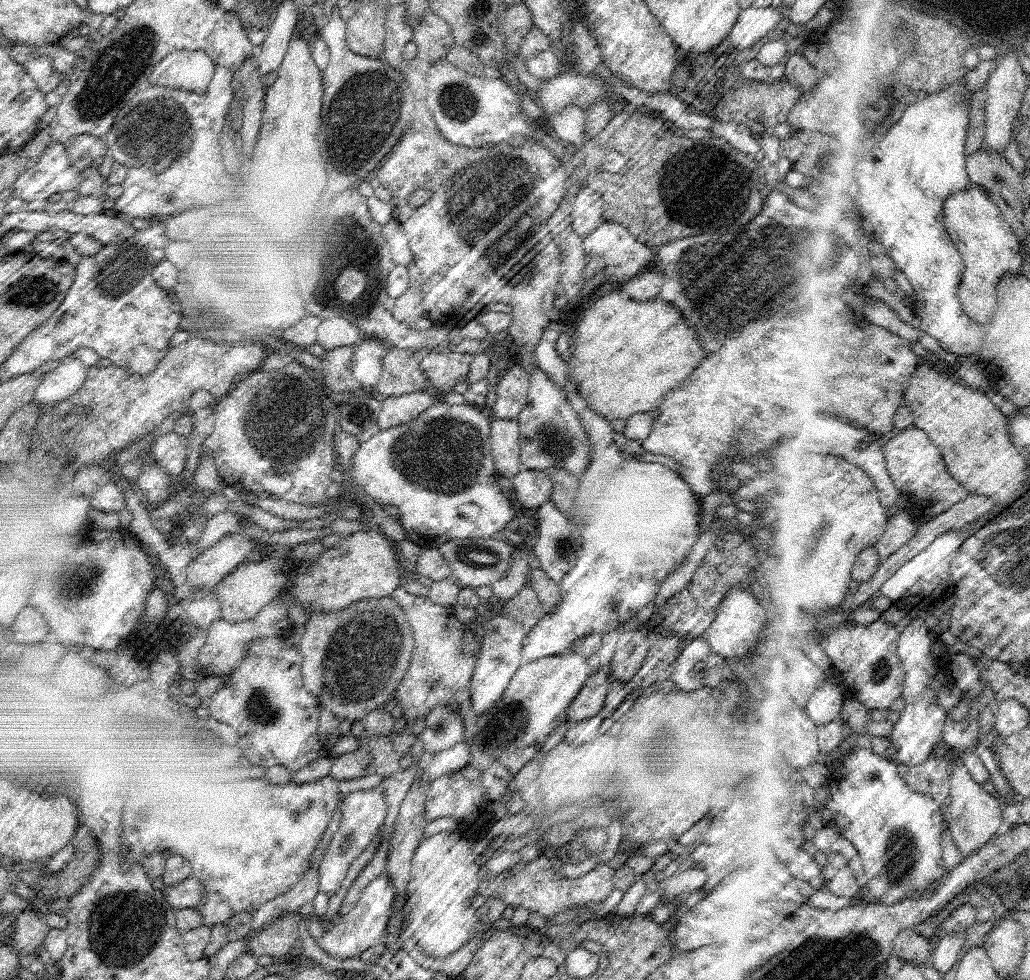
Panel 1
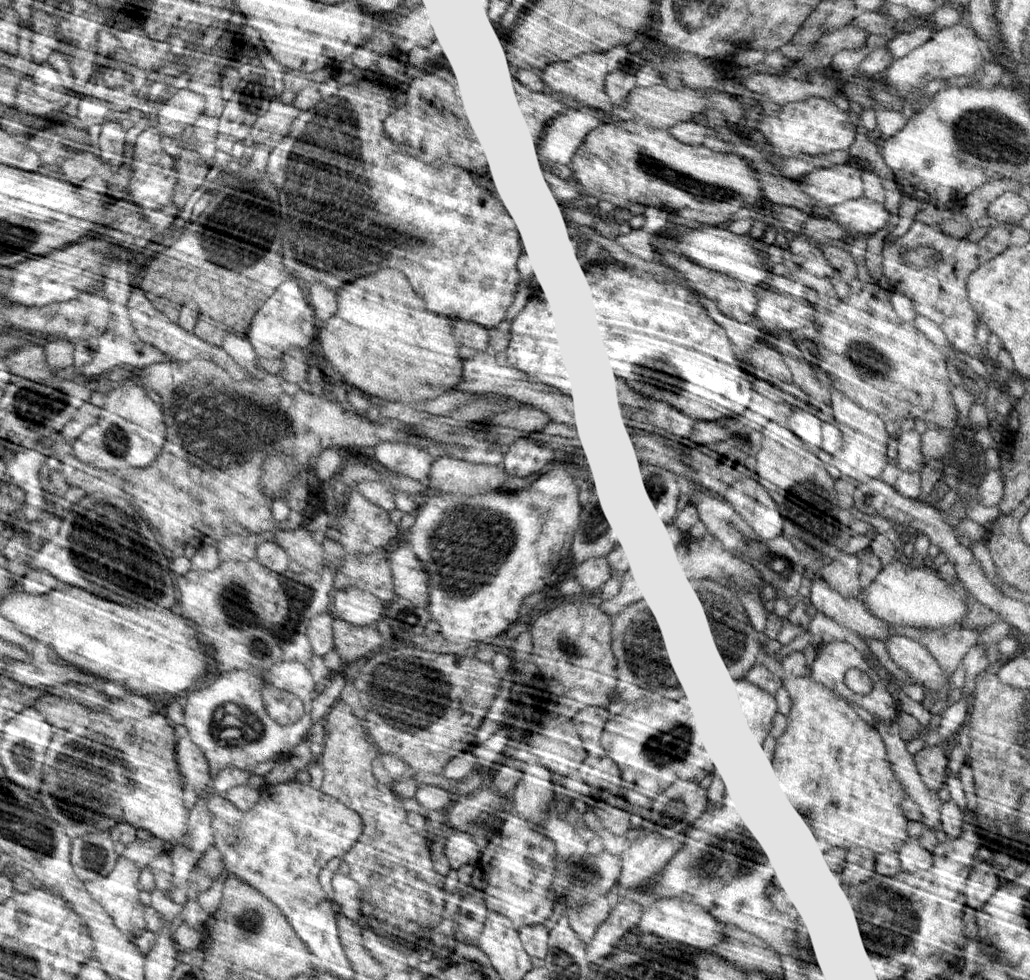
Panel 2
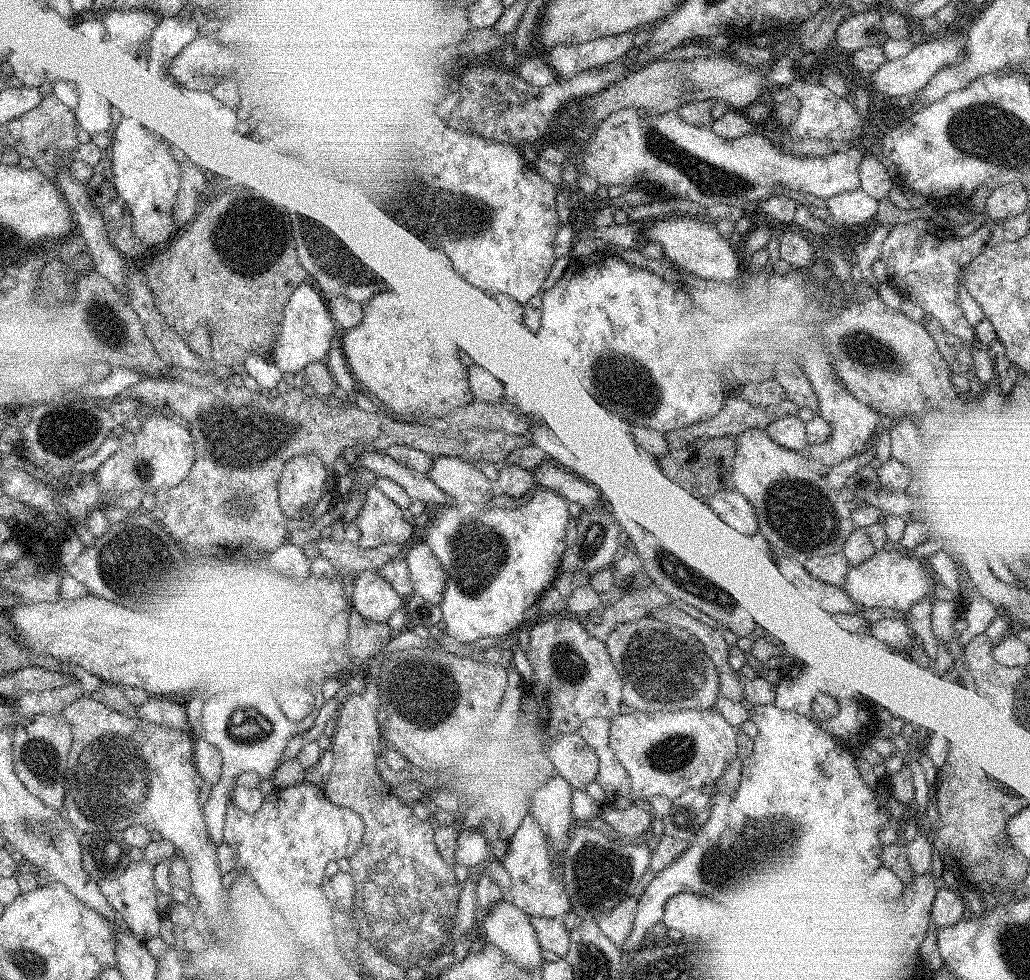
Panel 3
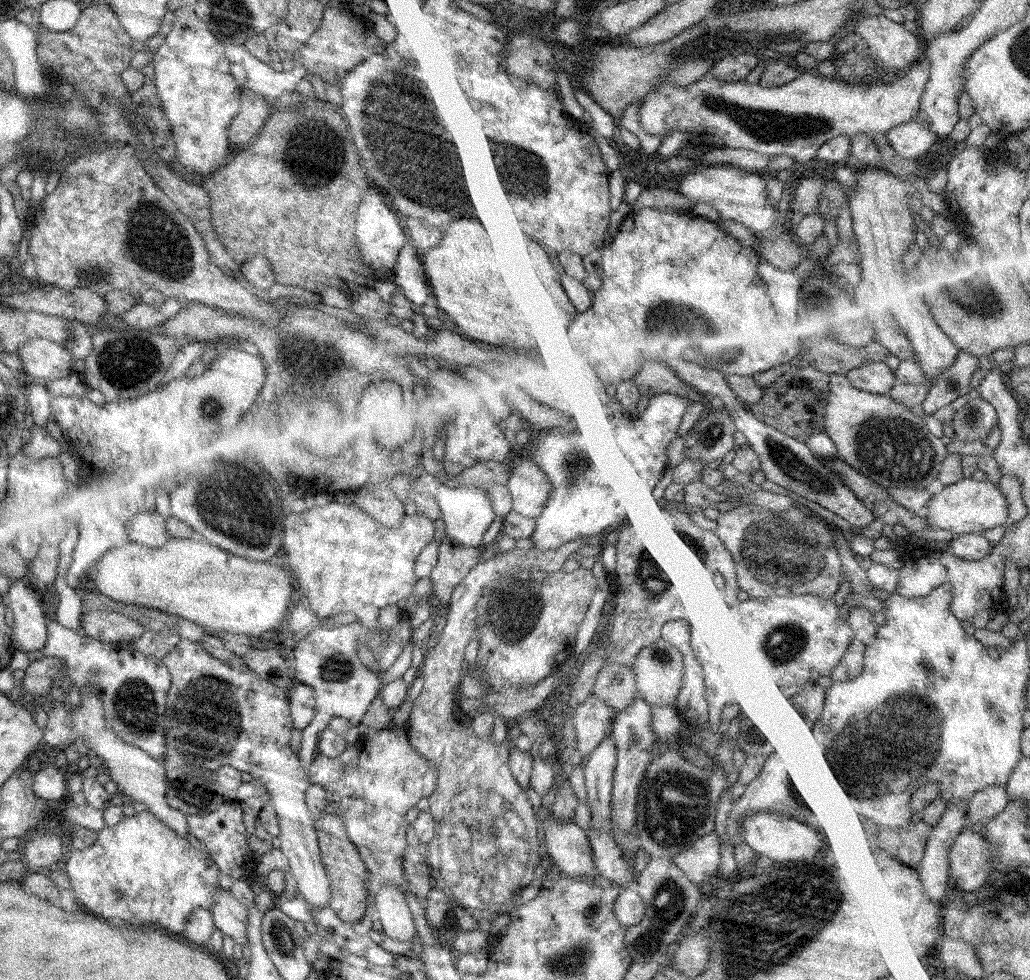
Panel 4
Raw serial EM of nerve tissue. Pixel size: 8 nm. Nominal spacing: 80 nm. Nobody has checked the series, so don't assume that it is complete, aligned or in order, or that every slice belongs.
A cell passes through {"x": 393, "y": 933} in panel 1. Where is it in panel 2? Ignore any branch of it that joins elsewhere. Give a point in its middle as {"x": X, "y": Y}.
{"x": 855, "y": 615}

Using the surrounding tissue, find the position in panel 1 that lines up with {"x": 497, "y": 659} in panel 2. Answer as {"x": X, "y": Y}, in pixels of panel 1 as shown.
{"x": 331, "y": 503}

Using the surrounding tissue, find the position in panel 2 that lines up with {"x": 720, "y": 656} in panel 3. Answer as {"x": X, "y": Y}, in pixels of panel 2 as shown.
{"x": 764, "y": 625}

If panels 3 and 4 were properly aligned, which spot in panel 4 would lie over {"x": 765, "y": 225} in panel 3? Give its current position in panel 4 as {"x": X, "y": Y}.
{"x": 821, "y": 169}

